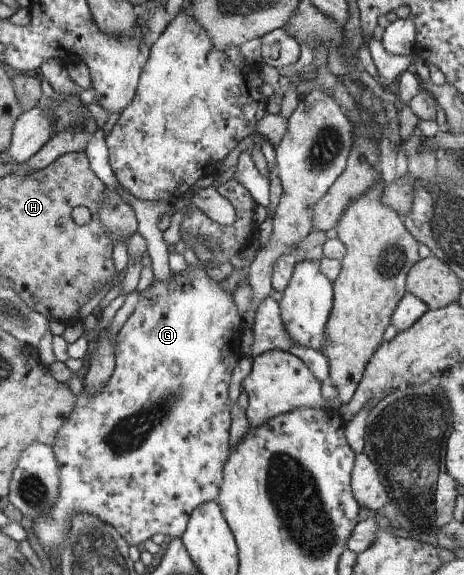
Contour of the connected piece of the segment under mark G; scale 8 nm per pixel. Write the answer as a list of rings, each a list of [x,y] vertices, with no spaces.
[[[189,266],[189,267],[188,267],[188,270],[187,270],[187,271],[183,271],[183,273],[175,273],[175,272],[172,272],[172,274],[173,274],[173,278],[172,278],[172,279],[171,279],[171,281],[169,281],[169,283],[167,283],[167,282],[164,282],[164,281],[163,281],[163,283],[161,283],[161,281],[157,281],[157,280],[155,280],[155,281],[153,281],[153,285],[151,285],[151,287],[149,287],[149,289],[147,289],[147,291],[143,291],[143,293],[141,293],[141,295],[139,295],[139,303],[137,303],[137,307],[135,307],[135,309],[133,309],[133,313],[131,313],[131,315],[129,315],[129,317],[127,317],[127,319],[126,319],[126,320],[125,320],[125,323],[124,323],[124,324],[123,324],[123,327],[121,327],[121,329],[120,329],[120,330],[119,330],[119,333],[118,333],[118,335],[117,335],[117,337],[116,337],[116,346],[115,346],[115,347],[114,347],[114,348],[115,348],[115,353],[114,353],[114,354],[115,354],[115,365],[114,365],[114,370],[113,370],[113,373],[112,373],[112,374],[111,374],[111,379],[109,379],[109,381],[107,381],[107,385],[105,385],[105,387],[103,387],[103,391],[101,391],[101,393],[99,393],[99,395],[87,395],[87,393],[85,393],[85,391],[83,391],[83,390],[82,390],[82,391],[81,391],[81,393],[79,393],[79,395],[77,395],[77,396],[76,396],[76,397],[77,397],[77,398],[78,398],[78,407],[77,407],[77,408],[75,408],[75,413],[74,413],[74,415],[73,415],[73,416],[71,416],[71,419],[70,419],[70,420],[69,420],[69,421],[67,421],[67,423],[66,423],[66,424],[65,424],[65,425],[63,425],[63,429],[62,429],[62,431],[61,431],[61,432],[59,432],[59,433],[58,433],[58,437],[57,437],[57,439],[56,439],[56,440],[55,440],[55,454],[57,454],[57,455],[58,455],[58,465],[59,465],[59,467],[61,467],[61,487],[60,487],[60,489],[61,489],[61,491],[60,491],[60,496],[59,496],[59,499],[58,499],[58,504],[57,504],[57,505],[55,505],[55,509],[54,509],[54,511],[53,511],[53,512],[51,512],[51,515],[50,515],[50,516],[49,516],[49,517],[43,517],[43,521],[39,521],[39,519],[37,519],[37,521],[33,521],[33,531],[35,531],[35,535],[37,535],[37,537],[38,537],[38,538],[39,538],[39,545],[41,545],[41,547],[43,547],[43,549],[45,549],[45,550],[44,550],[44,551],[45,551],[45,552],[46,552],[46,551],[50,551],[50,552],[51,552],[51,551],[57,551],[57,549],[58,549],[58,550],[60,550],[60,551],[61,551],[61,547],[62,547],[62,545],[63,545],[63,544],[65,544],[65,543],[66,543],[66,540],[67,540],[67,539],[68,539],[68,531],[69,531],[69,529],[70,529],[70,524],[71,524],[71,517],[74,517],[74,516],[75,516],[75,513],[93,513],[93,514],[94,514],[94,515],[95,515],[95,517],[101,517],[101,518],[102,518],[102,519],[103,519],[103,521],[105,521],[105,522],[107,522],[107,523],[109,523],[109,525],[112,525],[112,526],[114,526],[114,527],[115,527],[115,529],[117,529],[117,530],[118,530],[118,532],[119,532],[119,533],[120,533],[120,534],[122,534],[122,536],[123,536],[123,537],[124,537],[124,538],[126,538],[126,541],[127,541],[127,542],[130,542],[130,543],[131,543],[131,545],[136,545],[136,546],[138,546],[138,545],[139,545],[139,544],[143,544],[143,543],[145,543],[145,541],[147,541],[147,539],[151,539],[151,537],[153,537],[153,535],[155,535],[155,533],[163,533],[163,534],[164,534],[164,535],[165,535],[165,536],[168,536],[168,535],[169,535],[169,536],[171,536],[171,537],[174,537],[174,538],[175,538],[175,537],[179,537],[179,538],[181,538],[181,537],[182,537],[182,536],[183,536],[183,535],[185,535],[185,533],[186,533],[186,528],[187,528],[187,527],[189,527],[189,526],[188,526],[188,525],[187,525],[187,521],[190,521],[190,516],[191,516],[191,515],[193,515],[193,513],[194,513],[194,510],[195,510],[195,509],[197,509],[197,508],[198,508],[198,507],[199,507],[199,505],[203,505],[203,504],[206,504],[206,503],[207,503],[207,502],[209,502],[209,501],[216,501],[216,500],[217,500],[217,499],[218,499],[218,497],[217,497],[217,495],[219,495],[219,492],[220,492],[220,491],[221,491],[221,487],[222,487],[222,483],[223,483],[223,469],[224,469],[224,467],[225,467],[225,463],[227,463],[227,457],[229,457],[229,453],[230,453],[230,451],[231,451],[231,449],[230,449],[230,447],[229,447],[229,440],[230,440],[230,429],[231,429],[231,412],[230,412],[230,411],[231,411],[231,401],[229,401],[229,397],[227,397],[227,389],[229,389],[229,381],[231,381],[231,373],[233,373],[233,367],[235,367],[235,365],[237,365],[237,361],[239,361],[239,355],[237,355],[237,353],[239,353],[239,343],[241,343],[241,331],[243,331],[243,321],[241,321],[241,319],[239,319],[239,313],[237,313],[237,307],[235,307],[235,303],[233,303],[233,299],[231,299],[231,295],[227,295],[227,293],[225,293],[225,291],[223,291],[223,289],[221,289],[221,287],[219,287],[219,283],[217,283],[217,281],[223,281],[223,279],[222,279],[222,280],[215,280],[215,279],[212,279],[212,278],[210,278],[210,276],[209,276],[209,275],[208,275],[208,274],[207,274],[207,270],[206,270],[206,269],[205,269],[205,268],[206,268],[206,267],[204,267],[204,268],[201,268],[201,267],[199,267],[199,266],[198,266],[198,267],[191,267],[191,266]]]

